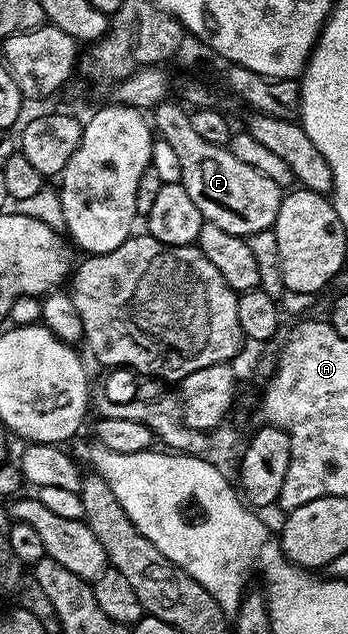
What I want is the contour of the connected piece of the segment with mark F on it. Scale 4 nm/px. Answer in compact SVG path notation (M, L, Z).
M167 98L152 110L152 128L168 146L172 146L176 159L180 162L181 184L188 190L188 198L196 202L203 221L228 230L243 238L256 234L265 228L273 228L276 214L280 214L280 202L284 192L272 178L264 178L260 170L240 162L230 153L229 147L212 146L204 142L190 121L190 112L182 109L183 105L173 98Z

